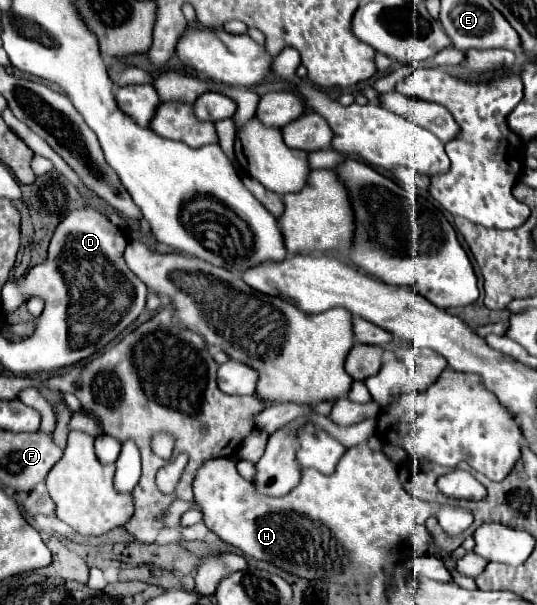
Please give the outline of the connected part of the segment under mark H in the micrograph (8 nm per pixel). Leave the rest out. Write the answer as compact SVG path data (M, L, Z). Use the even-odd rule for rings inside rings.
M366 443L346 449L332 475L324 475L318 469L304 469L300 485L282 497L264 497L256 493L252 481L238 475L234 457L212 459L206 461L196 475L194 497L202 507L208 529L222 541L238 547L244 555L268 561L302 579L352 587L366 585L374 577L384 577L392 567L404 565L410 559L430 555L432 539L424 523L428 515L434 515L438 505L412 497L404 489L394 463L382 451L372 451Z

